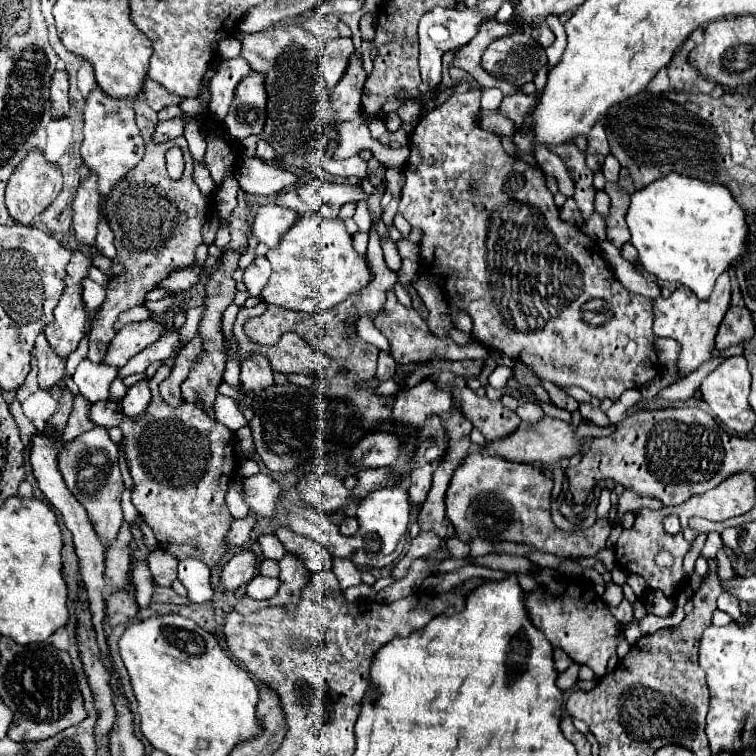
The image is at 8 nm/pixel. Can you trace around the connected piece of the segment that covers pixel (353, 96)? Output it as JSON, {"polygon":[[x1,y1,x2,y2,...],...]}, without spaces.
{"polygon":[[352,53,348,61,348,71,344,71,340,83,334,87,330,99,336,109,336,121,352,121,360,117,360,89,366,81,366,71,362,59]]}

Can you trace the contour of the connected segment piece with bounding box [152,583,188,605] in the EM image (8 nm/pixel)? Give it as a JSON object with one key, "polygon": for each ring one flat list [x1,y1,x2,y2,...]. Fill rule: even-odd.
{"polygon":[[154,583,154,597,152,599,156,599,158,603,180,603,180,605,188,603,188,597,180,597,174,593,174,589,170,589,170,587,166,589,166,587,160,587,156,583]]}

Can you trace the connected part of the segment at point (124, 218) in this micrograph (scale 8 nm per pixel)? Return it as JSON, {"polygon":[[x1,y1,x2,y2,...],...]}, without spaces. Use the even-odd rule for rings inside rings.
{"polygon":[[142,115,136,117,136,123,140,127,142,137,148,143,148,153,132,171,128,171,124,179,120,179,112,195,108,195,108,225,114,231,114,245,118,251,116,261,124,265,124,271,108,281,106,299,98,307,90,323,88,359,92,363,102,361,108,343,116,335,114,323,122,311,142,305,146,293,150,293,164,279,168,279,172,271,194,263,194,253,204,243,202,227,208,221,208,217,212,217,218,205,212,197,208,205,208,197,202,195,198,185,192,181,194,159,188,151,186,139,176,137,176,139,170,139,168,143,156,143,152,139,156,125],[174,145,184,151,184,161,186,161,186,171,178,181,172,181,168,177,168,171,164,165,164,153]]}

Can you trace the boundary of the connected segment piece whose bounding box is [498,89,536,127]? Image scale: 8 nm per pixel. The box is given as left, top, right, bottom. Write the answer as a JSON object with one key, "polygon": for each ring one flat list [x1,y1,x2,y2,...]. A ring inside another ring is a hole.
{"polygon":[[516,89,516,93,512,95,506,95,500,103,500,113,508,119,514,121,516,127,520,127,524,123,524,117,526,113,536,105,536,95,526,95,522,93,520,89]]}

